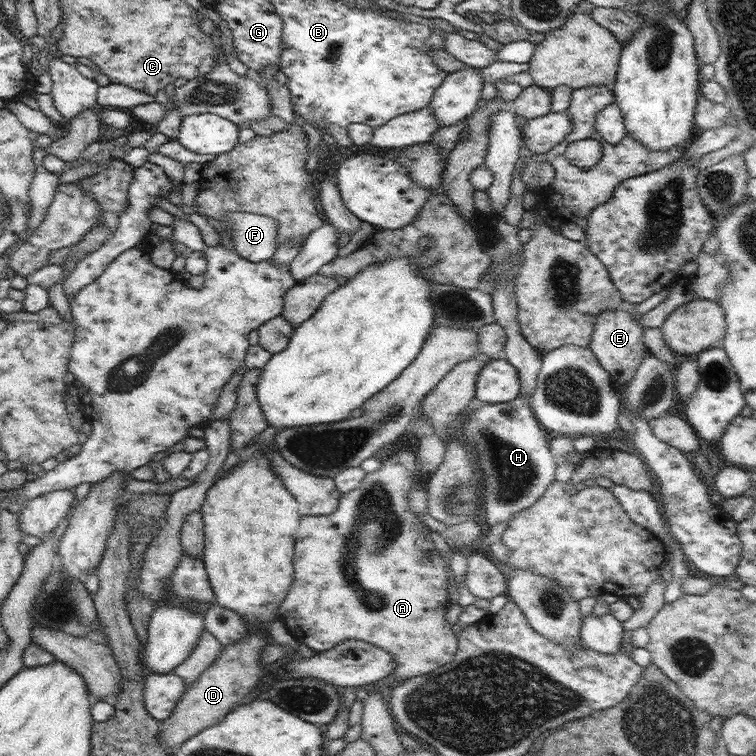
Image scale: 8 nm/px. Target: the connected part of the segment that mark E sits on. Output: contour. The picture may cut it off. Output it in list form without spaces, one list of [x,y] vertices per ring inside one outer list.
[[[604,310],[596,316],[588,347],[619,388],[633,379],[642,360],[650,355],[642,340],[643,328],[638,320],[632,318],[632,311]]]

